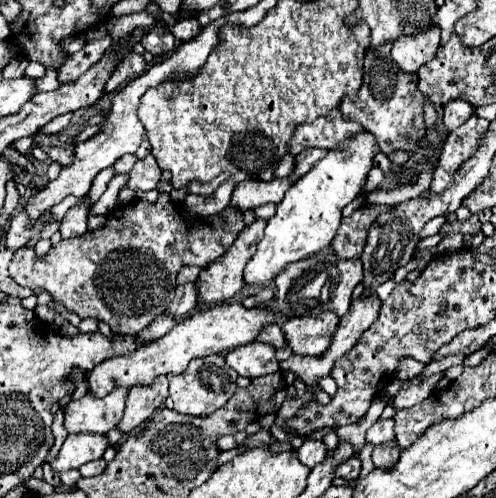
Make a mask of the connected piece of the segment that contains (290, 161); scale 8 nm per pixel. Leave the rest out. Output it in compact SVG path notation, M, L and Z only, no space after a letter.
M282 156L280 164L274 170L274 178L286 178L294 170L294 156Z

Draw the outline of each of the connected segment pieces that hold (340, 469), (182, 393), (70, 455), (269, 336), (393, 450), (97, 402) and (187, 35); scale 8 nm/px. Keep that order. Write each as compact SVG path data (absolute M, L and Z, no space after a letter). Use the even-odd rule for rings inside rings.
M353 456L346 462L337 467L335 474L337 477L342 477L349 480L354 480L359 476L361 470L361 461L358 457ZM357 465L357 471L355 469Z
M212 354L208 358L196 358L188 364L184 374L168 376L170 382L170 398L174 402L174 410L190 416L208 416L214 410L222 408L230 396L236 392L238 374L226 364L222 354Z
M68 436L58 456L50 462L56 472L80 468L82 464L102 458L108 448L108 436Z
M272 324L272 326L266 326L260 334L258 334L258 340L260 342L268 342L272 344L276 350L280 348L286 348L286 340L284 340L284 332L280 330L278 324Z
M392 440L392 444L380 444L380 448L374 448L372 452L372 460L376 468L390 468L392 464L396 464L400 454L400 446L396 444L396 440Z
M114 388L108 396L96 398L92 392L86 392L78 400L70 400L64 408L64 428L72 434L76 432L94 432L106 434L118 426L124 414L124 402L128 388Z
M182 18L182 20L178 20L178 22L172 26L172 34L174 34L180 42L186 42L186 40L194 38L198 32L200 32L200 24L198 24L196 18Z

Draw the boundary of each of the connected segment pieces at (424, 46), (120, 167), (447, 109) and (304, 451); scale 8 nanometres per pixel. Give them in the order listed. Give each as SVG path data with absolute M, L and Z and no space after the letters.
M432 24L428 32L420 32L420 36L406 36L394 40L392 60L404 72L418 72L422 64L434 58L438 46L440 46L440 28Z
M128 154L128 156L122 156L116 164L114 164L114 168L116 168L116 172L118 174L128 174L130 170L132 170L132 166L136 164L136 154Z
M450 100L446 106L444 106L444 118L442 118L442 122L444 122L444 128L448 130L448 132L452 132L452 130L456 130L458 126L462 126L464 124L464 120L468 120L468 116L472 114L472 106L468 104L468 102L464 102L464 100Z
M306 440L298 448L298 458L308 468L314 468L318 462L322 462L326 458L326 446L324 446L324 442L322 440Z

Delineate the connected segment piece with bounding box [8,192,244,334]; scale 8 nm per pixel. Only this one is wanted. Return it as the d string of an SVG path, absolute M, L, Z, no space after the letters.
M162 192L152 204L136 200L116 206L102 228L72 240L60 240L42 258L36 256L34 248L16 250L8 272L24 288L48 290L80 318L102 320L114 334L138 334L172 302L176 274L186 260L188 264L208 266L232 246L236 234L244 228L242 214L226 206L220 216L224 218L222 228L186 224L178 206Z

